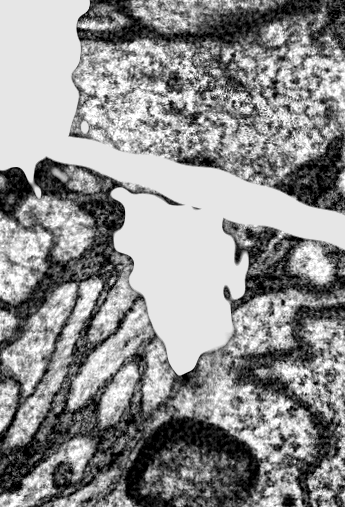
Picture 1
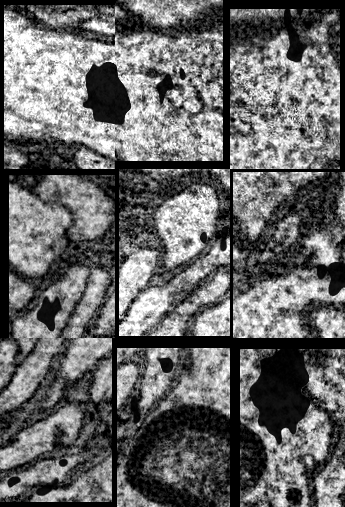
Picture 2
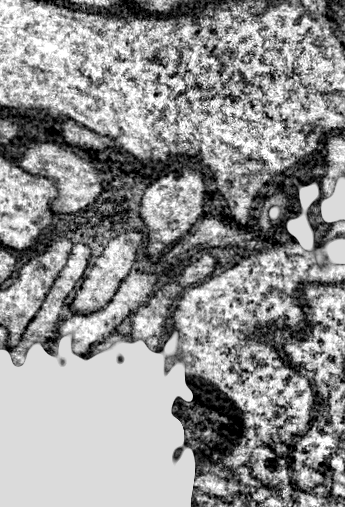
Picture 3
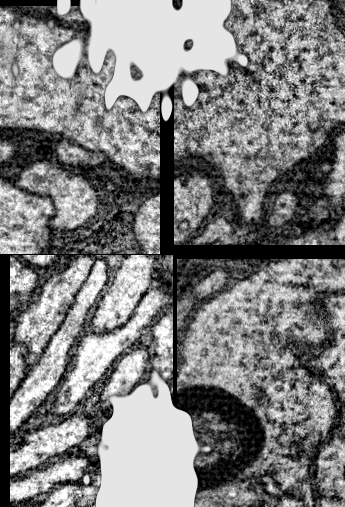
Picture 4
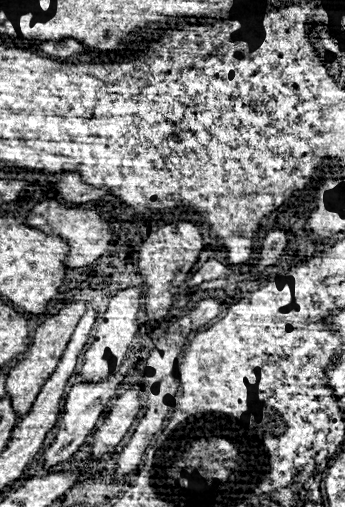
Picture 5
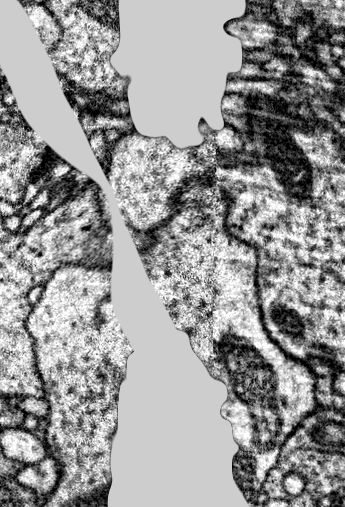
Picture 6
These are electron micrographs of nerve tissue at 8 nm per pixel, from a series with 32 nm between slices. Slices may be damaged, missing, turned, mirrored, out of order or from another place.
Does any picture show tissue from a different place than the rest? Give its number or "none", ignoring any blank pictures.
6

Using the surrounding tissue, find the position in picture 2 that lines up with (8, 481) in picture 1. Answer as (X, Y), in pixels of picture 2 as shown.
(5, 436)

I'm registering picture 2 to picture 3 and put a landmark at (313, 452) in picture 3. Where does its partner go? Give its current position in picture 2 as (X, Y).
(334, 484)

